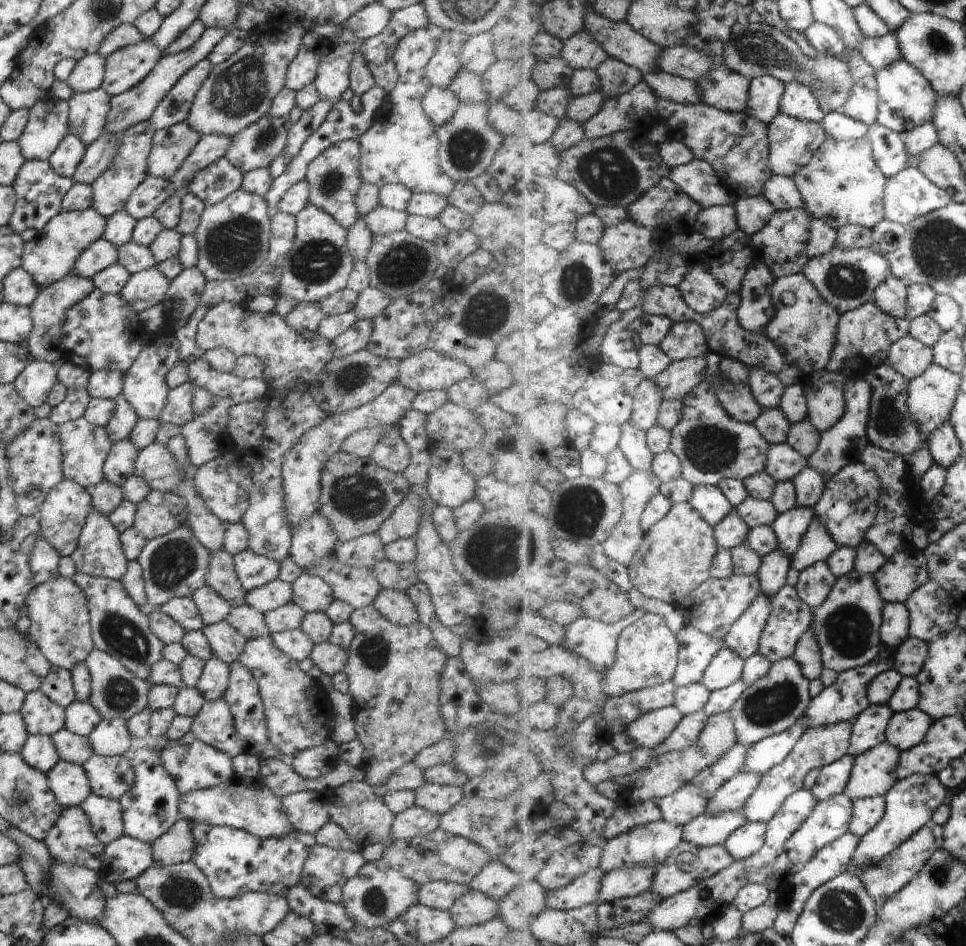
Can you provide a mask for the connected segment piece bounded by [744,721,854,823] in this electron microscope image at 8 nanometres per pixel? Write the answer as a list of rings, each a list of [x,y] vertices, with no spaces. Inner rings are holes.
[[[853,721],[841,722],[832,726],[820,726],[820,728],[809,728],[802,740],[798,742],[794,752],[780,764],[775,766],[768,774],[763,775],[761,785],[750,798],[744,808],[744,814],[750,822],[769,823],[782,810],[786,801],[804,788],[806,776],[814,768],[824,768],[836,761],[841,761],[845,756],[850,755],[853,737]]]

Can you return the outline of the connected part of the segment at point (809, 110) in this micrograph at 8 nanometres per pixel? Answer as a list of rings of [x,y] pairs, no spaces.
[[[798,80],[787,84],[781,110],[790,116],[816,122],[824,121],[827,115],[816,92]]]

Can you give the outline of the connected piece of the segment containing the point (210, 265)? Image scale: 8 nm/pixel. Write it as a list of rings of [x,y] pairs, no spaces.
[[[240,188],[222,202],[205,207],[202,212],[193,234],[198,245],[195,267],[206,282],[227,281],[252,274],[268,258],[271,232],[266,200]]]

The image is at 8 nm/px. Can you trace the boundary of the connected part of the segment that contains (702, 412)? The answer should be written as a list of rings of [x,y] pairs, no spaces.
[[[714,351],[707,354],[708,377],[683,400],[685,404],[682,422],[672,430],[671,449],[680,457],[684,477],[696,485],[718,485],[724,478],[740,478],[743,481],[768,470],[768,452],[771,443],[755,423],[734,418],[718,396],[717,380],[723,377],[722,363],[725,357]]]

